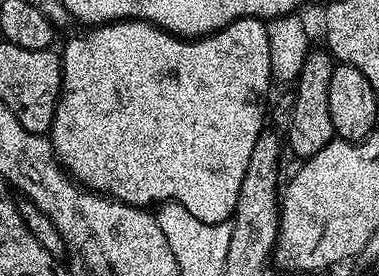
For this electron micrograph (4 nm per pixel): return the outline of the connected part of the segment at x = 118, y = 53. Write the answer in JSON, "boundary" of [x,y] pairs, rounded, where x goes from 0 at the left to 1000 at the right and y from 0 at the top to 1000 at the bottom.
{"boundary":[[[639,65],[615,76],[602,101],[580,101],[573,116],[528,138],[480,138],[430,101],[393,83],[391,72],[314,72],[293,87],[261,87],[232,109],[214,109],[172,159],[172,188],[158,192],[166,293],[161,304],[161,370],[150,380],[150,420],[140,431],[135,504],[140,547],[164,609],[203,656],[206,667],[301,725],[330,714],[330,594],[351,580],[351,609],[383,609],[383,652],[414,652],[414,609],[404,609],[404,580],[414,580],[414,493],[435,507],[435,493],[456,493],[446,464],[499,464],[499,449],[573,449],[583,478],[625,478],[625,493],[670,493],[686,500],[699,449],[699,344],[710,333],[710,304],[720,290],[715,254],[715,167],[704,167],[704,109],[678,65]]]}

